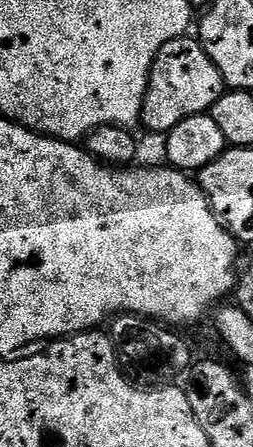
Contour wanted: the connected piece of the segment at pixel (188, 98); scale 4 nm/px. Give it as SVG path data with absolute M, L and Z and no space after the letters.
M189 35L178 36L163 46L160 54L156 54L142 103L141 123L147 124L154 132L165 134L184 118L209 113L210 107L222 97L223 91L220 70L216 70L212 58L208 58L197 39Z

